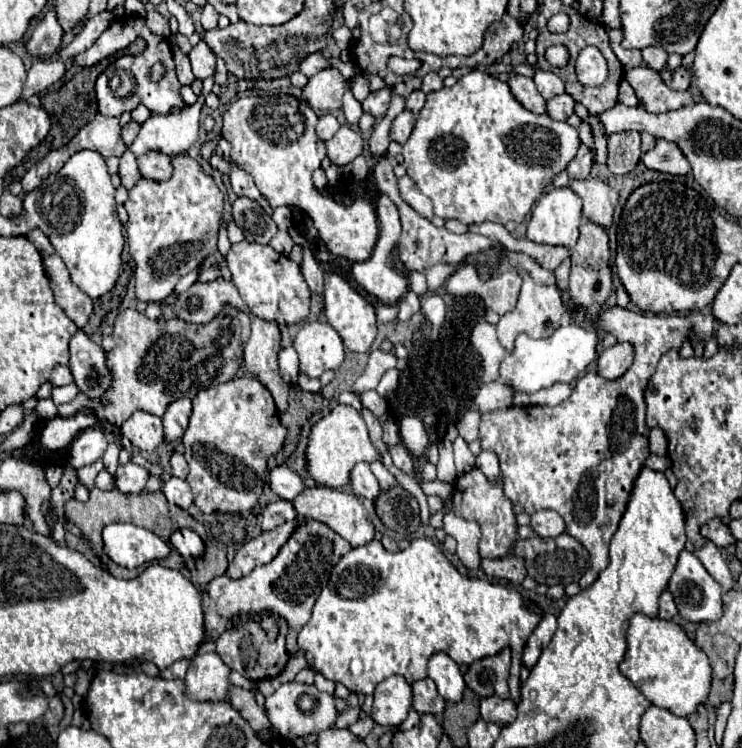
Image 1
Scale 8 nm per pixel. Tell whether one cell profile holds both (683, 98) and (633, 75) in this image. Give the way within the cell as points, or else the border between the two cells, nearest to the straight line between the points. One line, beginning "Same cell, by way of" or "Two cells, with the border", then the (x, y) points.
Same cell, by way of (680, 97)

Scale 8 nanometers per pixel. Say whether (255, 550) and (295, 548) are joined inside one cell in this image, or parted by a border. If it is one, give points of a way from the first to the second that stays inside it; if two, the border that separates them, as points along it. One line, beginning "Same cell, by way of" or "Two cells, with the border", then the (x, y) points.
Two cells, with the border (226, 574), (232, 579), (241, 579), (249, 575), (255, 568), (270, 563), (305, 520)

